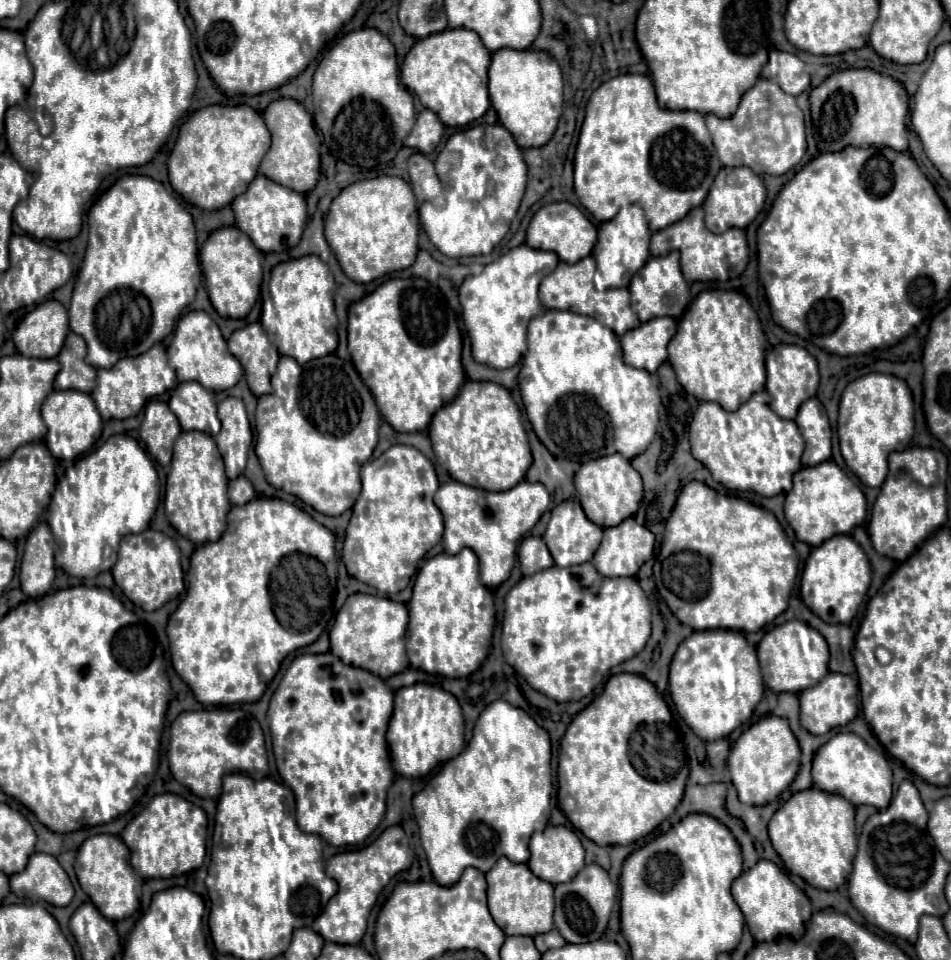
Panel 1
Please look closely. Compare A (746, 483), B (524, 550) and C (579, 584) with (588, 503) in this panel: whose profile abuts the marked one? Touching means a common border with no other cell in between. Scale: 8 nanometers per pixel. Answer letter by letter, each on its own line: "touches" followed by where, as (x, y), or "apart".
A: apart
B: apart
C: apart

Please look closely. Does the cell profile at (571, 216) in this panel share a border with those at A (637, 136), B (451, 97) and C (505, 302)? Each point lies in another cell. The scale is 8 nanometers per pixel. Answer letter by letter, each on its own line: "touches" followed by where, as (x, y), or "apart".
A: touches (588, 214)
B: apart
C: touches (544, 250)

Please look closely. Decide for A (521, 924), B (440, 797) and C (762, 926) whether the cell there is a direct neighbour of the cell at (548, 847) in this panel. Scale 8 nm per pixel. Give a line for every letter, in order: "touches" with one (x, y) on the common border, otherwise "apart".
A: touches (538, 876)
B: touches (529, 841)
C: apart

